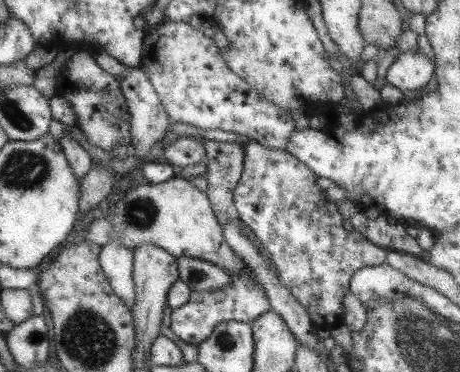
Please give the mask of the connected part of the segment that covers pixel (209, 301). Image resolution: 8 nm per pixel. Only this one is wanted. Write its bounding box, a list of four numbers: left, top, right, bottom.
[170,262,269,346]

